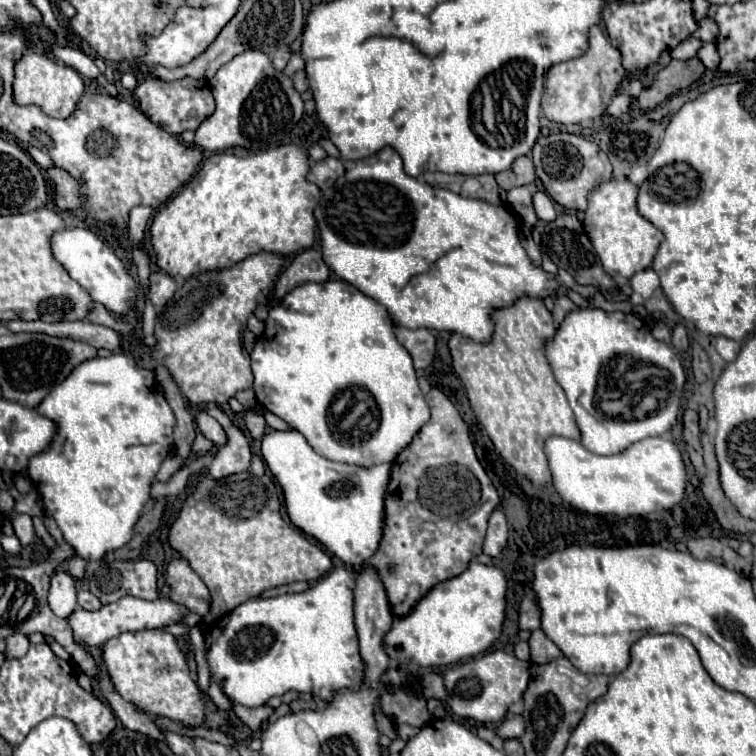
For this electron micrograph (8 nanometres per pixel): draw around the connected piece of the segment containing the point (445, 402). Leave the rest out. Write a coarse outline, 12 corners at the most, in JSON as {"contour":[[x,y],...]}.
{"contour":[[440,389],[392,465],[378,569],[404,617],[500,503]]}

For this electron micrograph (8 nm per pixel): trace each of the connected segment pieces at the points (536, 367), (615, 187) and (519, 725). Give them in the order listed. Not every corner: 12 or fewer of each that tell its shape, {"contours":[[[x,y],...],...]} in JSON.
{"contours":[[[542,299],[496,309],[494,333],[450,335],[452,367],[504,461],[550,485],[542,451],[578,439],[544,357]],[[628,179],[588,195],[584,229],[618,281],[648,269],[662,241]],[[520,715],[496,727],[504,741],[518,739],[524,733]]]}

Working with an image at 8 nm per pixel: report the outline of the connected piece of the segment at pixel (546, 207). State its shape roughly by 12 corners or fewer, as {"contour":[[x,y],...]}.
{"contour":[[542,189],[532,193],[532,207],[542,221],[556,219],[556,207]]}

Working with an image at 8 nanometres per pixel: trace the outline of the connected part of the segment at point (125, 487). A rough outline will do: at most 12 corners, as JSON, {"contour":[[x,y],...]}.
{"contour":[[126,353],[40,401],[26,473],[86,561],[132,539],[174,415]]}

